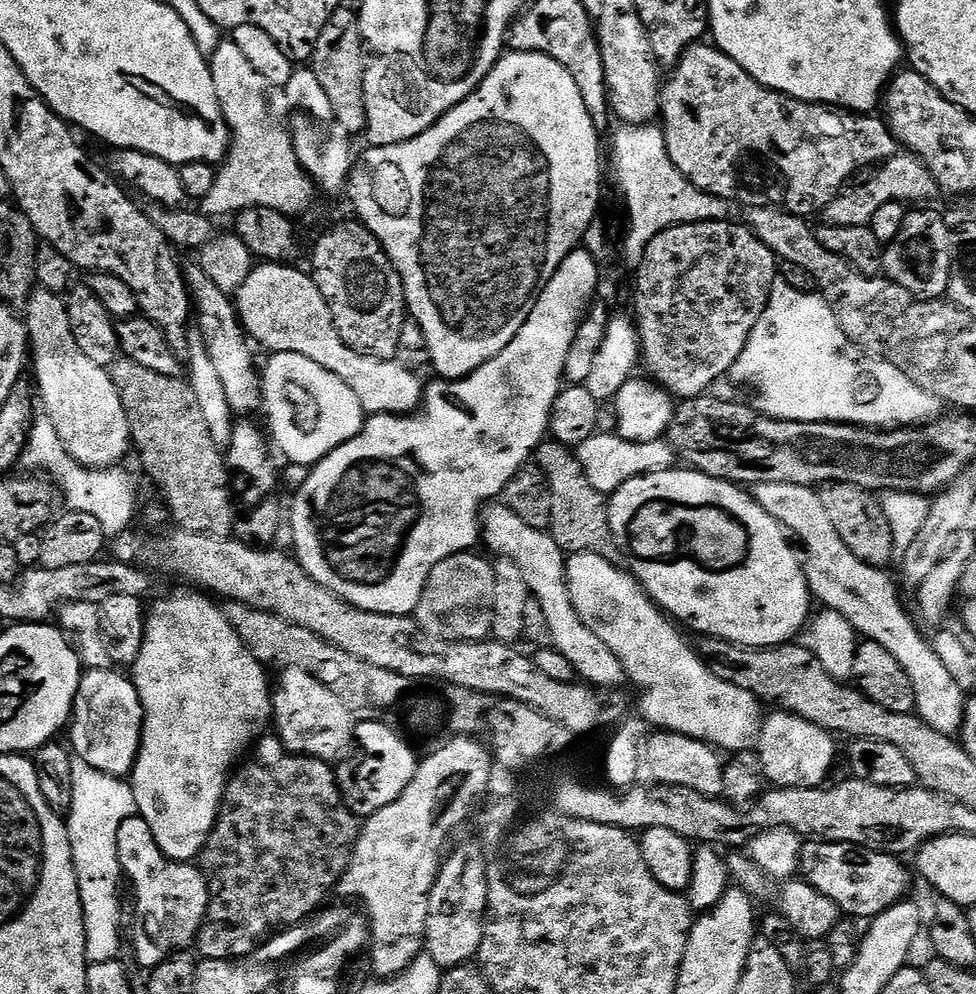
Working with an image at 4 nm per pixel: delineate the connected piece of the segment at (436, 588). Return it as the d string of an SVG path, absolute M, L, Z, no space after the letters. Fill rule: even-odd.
M475 551L459 552L434 566L414 619L422 630L443 640L487 640L492 631L492 603L494 602L494 570L489 561L475 556Z

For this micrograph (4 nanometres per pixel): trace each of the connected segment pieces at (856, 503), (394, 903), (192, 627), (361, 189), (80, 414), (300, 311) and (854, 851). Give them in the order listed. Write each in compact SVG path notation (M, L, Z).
M825 484L819 493L826 514L830 514L830 522L834 522L834 530L838 530L838 538L842 538L858 558L876 568L887 569L897 550L894 534L890 534L890 522L886 522L883 503L867 488L853 484Z
M455 736L440 747L431 749L427 753L428 757L425 760L423 757L417 763L410 786L406 786L406 790L402 790L402 794L398 794L398 798L394 798L390 806L378 810L363 821L360 836L352 851L352 861L342 874L338 888L368 907L370 953L372 952L372 968L377 977L387 978L405 972L412 965L413 958L421 955L424 948L428 897L432 894L436 874L442 867L444 847L447 846L452 831L467 818L468 804L474 803L487 790L488 783L492 780L494 757L478 741L479 739L470 736Z
M188 591L192 592L172 592L150 608L142 648L130 666L132 685L144 707L140 753L130 773L130 783L137 813L150 826L161 850L171 860L192 862L212 832L234 765L257 739L260 723L269 719L274 688L270 680L268 684L269 673L264 665L246 650L242 638L224 617L224 608L203 591Z
M513 52L500 57L500 61L496 63L490 70L490 74L486 77L476 89L467 96L458 106L450 109L439 122L434 126L430 126L422 134L418 134L414 138L410 138L401 144L394 146L382 146L381 148L369 147L368 153L364 157L355 161L351 170L351 175L347 179L346 193L352 199L352 204L356 207L355 215L360 223L365 224L371 232L376 236L379 242L386 250L386 254L392 259L392 264L398 270L398 274L404 283L404 301L408 303L408 312L411 319L418 322L418 326L422 326L422 334L426 334L426 346L430 350L430 368L436 371L437 377L446 380L461 380L463 376L469 376L474 370L478 370L486 362L490 362L490 358L497 356L502 350L506 350L506 346L514 338L514 334L518 334L518 330L522 330L522 326L526 322L526 318L530 314L530 310L536 304L536 297L540 295L540 291L544 288L544 283L554 274L554 270L558 270L558 266L562 266L562 262L571 254L574 249L581 247L582 241L588 235L588 229L593 227L596 211L600 208L600 136L598 133L598 125L592 121L590 114L586 110L586 102L582 102L582 94L578 90L578 86L574 82L574 78L570 78L570 74L562 66L558 66L558 62L554 62L554 58L543 56L537 52Z
M37 286L28 296L27 308L30 368L36 371L35 391L39 403L44 403L43 415L54 426L62 446L83 468L103 470L119 465L128 448L130 452L132 431L111 371L96 365L74 342L68 306L61 293Z
M257 263L250 278L235 292L234 303L245 332L257 345L268 348L269 353L302 354L302 358L318 362L330 374L338 374L358 394L365 413L402 416L415 413L421 407L424 399L421 377L406 370L396 359L374 358L347 348L332 324L326 298L322 298L307 271L299 272L296 266L286 264Z
M813 839L800 851L798 872L806 883L814 886L814 890L837 904L845 917L868 922L907 897L904 895L912 884L913 873L910 868L908 873L904 862L901 857L891 856L889 852L875 852L858 844Z

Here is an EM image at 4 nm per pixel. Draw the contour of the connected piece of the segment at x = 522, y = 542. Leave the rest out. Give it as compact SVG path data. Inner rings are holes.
M492 502L482 512L482 540L488 543L490 551L496 552L497 557L505 556L518 562L518 570L522 570L522 578L526 578L529 593L542 606L546 622L550 622L552 647L566 654L577 677L600 690L625 683L626 673L614 650L610 650L610 646L606 646L606 642L602 642L602 638L598 638L582 618L578 618L574 602L570 602L566 554L558 542L554 542L552 535L545 529L526 526L526 522L522 522L522 518L518 518L507 504Z

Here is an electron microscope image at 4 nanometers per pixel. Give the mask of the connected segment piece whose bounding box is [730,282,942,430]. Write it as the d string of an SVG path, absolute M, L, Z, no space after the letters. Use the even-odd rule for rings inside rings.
M777 282L762 318L758 318L758 326L754 326L738 362L734 362L731 379L756 387L760 395L759 411L775 420L858 424L881 430L919 426L941 419L942 401L937 396L910 382L910 378L890 362L878 360L857 346L842 330L824 297L812 292L799 292L784 282Z

